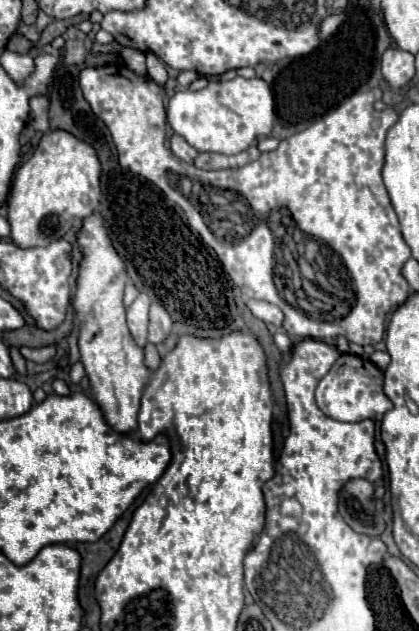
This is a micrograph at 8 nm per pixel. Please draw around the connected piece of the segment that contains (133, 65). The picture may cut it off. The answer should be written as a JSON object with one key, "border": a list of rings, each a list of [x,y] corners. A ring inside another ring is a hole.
{"border":[[[122,49],[122,53],[120,53],[120,57],[124,59],[124,63],[134,71],[134,73],[138,73],[138,75],[146,75],[148,71],[146,71],[146,57],[144,57],[144,53],[142,51],[138,51],[138,49]]]}

